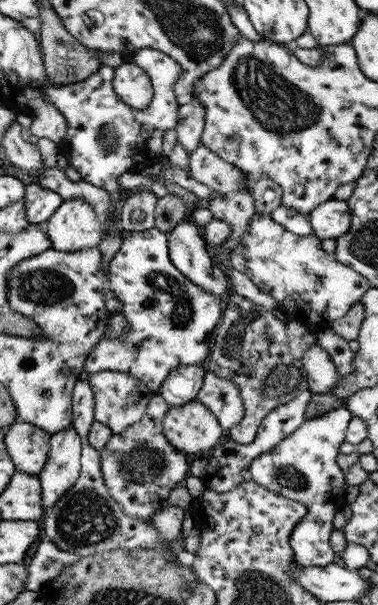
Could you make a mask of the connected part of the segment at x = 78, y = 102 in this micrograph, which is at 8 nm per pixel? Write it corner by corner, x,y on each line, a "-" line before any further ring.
154,48
134,52
132,61
148,74
154,89
152,100
145,109
135,109
122,101
113,86
115,68
106,65
101,65
96,74
82,82
52,86
47,92
47,99
61,110
69,126
63,141
69,166
80,173
81,181
108,192
117,220
118,208
128,194
120,190
118,178
128,172
130,166
144,170
146,160
148,167
159,163
162,158
160,147
164,144
166,132
175,130
179,122
180,106
174,86
183,71
181,64

